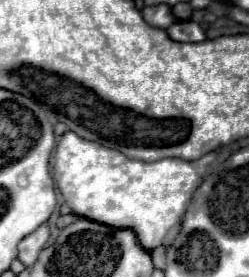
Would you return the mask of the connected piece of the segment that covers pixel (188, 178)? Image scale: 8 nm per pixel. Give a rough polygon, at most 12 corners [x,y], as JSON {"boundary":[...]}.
{"boundary":[[68,131],[54,181],[74,215],[152,251],[218,155],[146,163]]}

